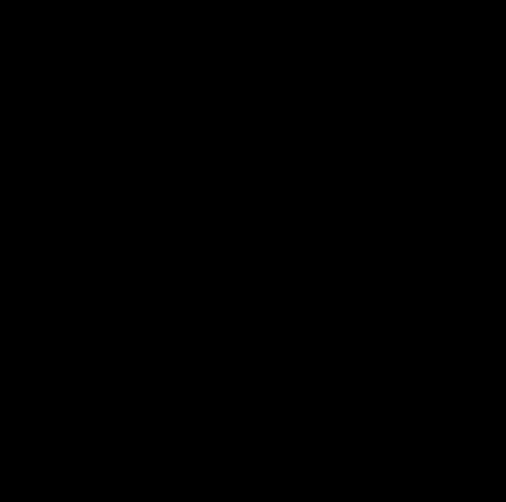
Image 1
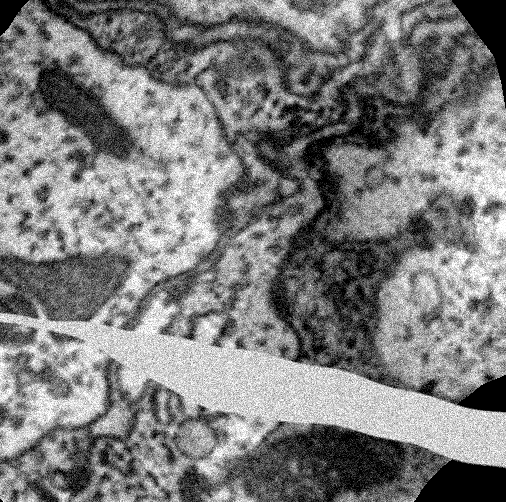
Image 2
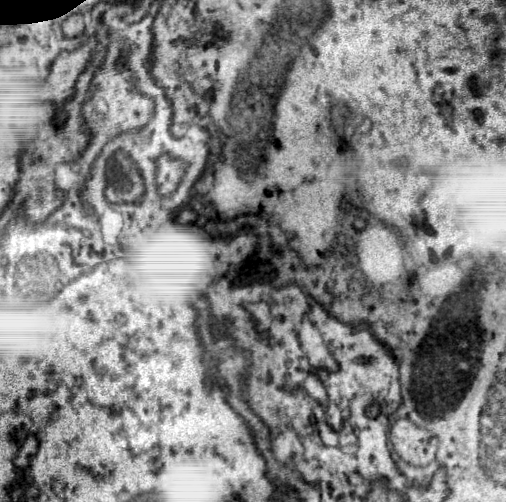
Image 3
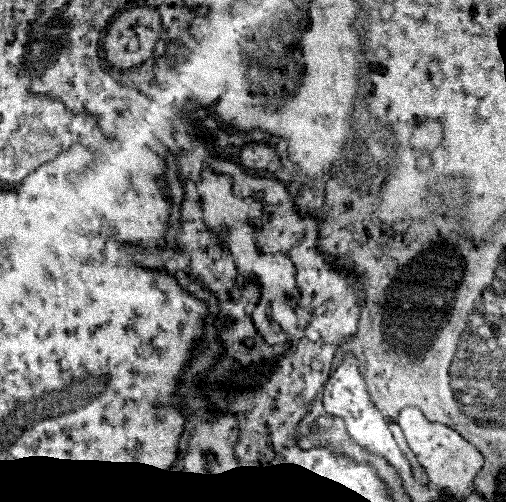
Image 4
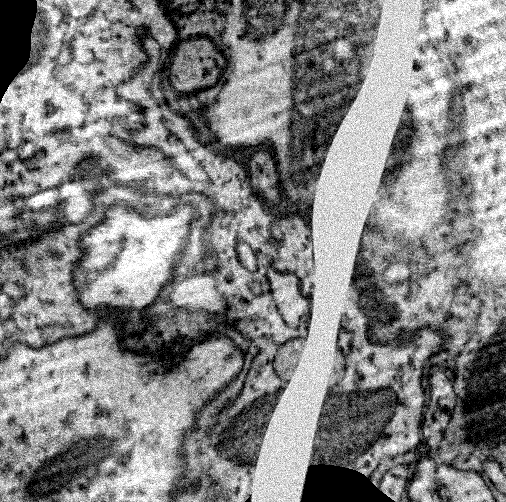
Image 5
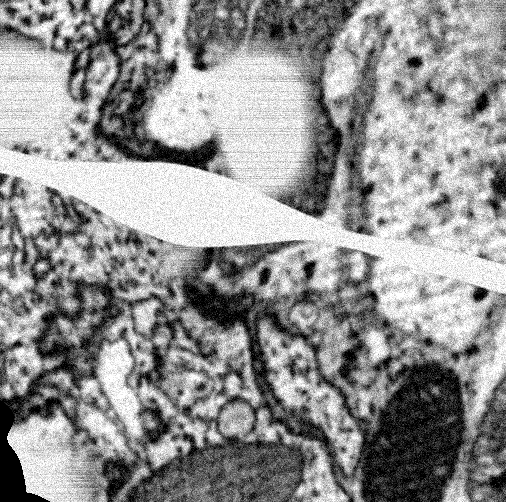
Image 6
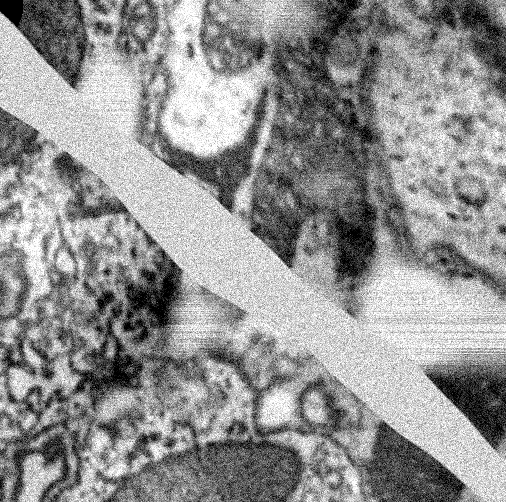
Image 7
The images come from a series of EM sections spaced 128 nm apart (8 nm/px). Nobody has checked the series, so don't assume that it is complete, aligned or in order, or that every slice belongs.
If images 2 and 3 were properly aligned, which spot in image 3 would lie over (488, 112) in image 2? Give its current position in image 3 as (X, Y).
(284, 20)

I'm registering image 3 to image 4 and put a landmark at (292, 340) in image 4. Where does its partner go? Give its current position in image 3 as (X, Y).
(316, 453)

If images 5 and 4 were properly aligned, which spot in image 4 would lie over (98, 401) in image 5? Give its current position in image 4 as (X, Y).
(43, 359)

